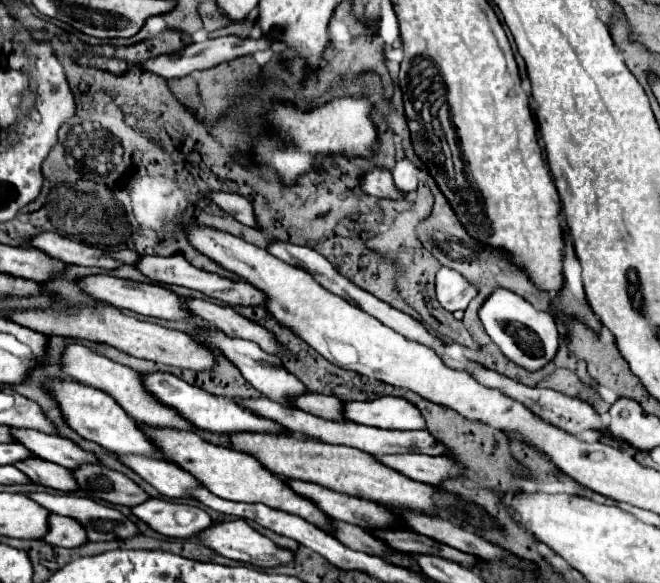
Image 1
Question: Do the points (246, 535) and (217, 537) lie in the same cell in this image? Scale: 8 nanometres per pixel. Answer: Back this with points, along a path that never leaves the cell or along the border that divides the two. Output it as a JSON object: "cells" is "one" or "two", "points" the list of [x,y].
{"cells":"one","points":[[231,539]]}

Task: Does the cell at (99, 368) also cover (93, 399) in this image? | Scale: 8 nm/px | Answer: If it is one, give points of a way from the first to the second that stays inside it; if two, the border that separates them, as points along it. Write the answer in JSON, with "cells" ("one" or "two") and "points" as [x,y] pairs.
{"cells":"two","points":[[67,377],[110,394],[122,406],[126,414],[129,414],[130,418],[134,418],[139,424]]}

